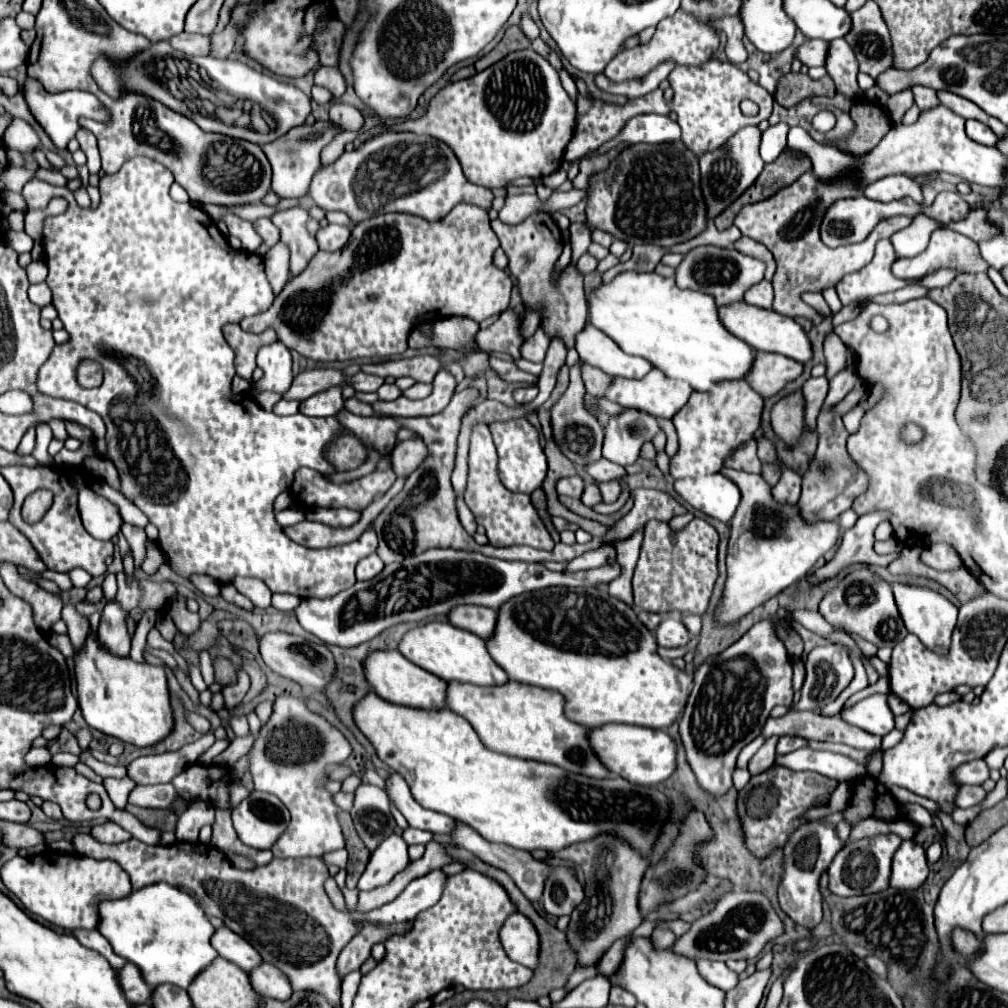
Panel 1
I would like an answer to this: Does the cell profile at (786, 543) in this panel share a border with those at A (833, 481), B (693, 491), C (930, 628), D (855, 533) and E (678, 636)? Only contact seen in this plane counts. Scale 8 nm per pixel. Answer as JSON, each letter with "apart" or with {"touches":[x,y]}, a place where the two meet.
{"A":{"touches":[811,523]},"B":{"touches":[737,489]},"C":"apart","D":{"touches":[811,570]},"E":"apart"}

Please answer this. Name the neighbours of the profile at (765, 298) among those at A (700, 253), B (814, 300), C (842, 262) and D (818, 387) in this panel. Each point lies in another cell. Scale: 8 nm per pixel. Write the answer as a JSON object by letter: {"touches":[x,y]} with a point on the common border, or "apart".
{"A":{"touches":[750,287]},"B":"apart","C":{"touches":[773,294]},"D":"apart"}

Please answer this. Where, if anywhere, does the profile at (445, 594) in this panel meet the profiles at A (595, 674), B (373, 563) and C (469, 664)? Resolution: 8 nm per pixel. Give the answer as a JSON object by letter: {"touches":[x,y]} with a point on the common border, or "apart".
{"A":{"touches":[545,587]},"B":{"touches":[373,576]},"C":{"touches":[424,621]}}

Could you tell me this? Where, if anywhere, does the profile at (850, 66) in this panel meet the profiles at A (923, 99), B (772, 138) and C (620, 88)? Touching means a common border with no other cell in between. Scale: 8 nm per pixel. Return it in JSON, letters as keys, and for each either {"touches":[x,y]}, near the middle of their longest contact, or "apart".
{"A":"apart","B":"apart","C":"apart"}

